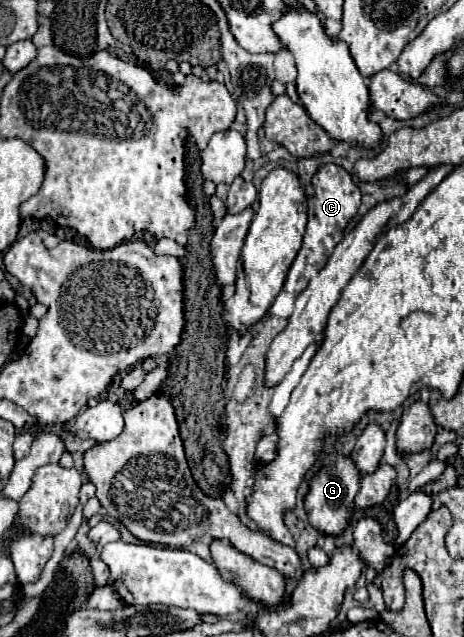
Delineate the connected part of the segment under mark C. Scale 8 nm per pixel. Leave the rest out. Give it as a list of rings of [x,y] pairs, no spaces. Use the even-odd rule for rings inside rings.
[[[321,164],[319,170],[313,174],[311,186],[313,186],[313,194],[307,196],[309,222],[303,236],[303,246],[291,264],[285,286],[283,286],[293,296],[303,292],[309,284],[309,278],[317,276],[319,270],[327,264],[327,258],[331,256],[333,248],[343,240],[343,230],[351,222],[351,218],[357,214],[357,208],[361,204],[359,186],[353,182],[351,174],[337,164]]]

